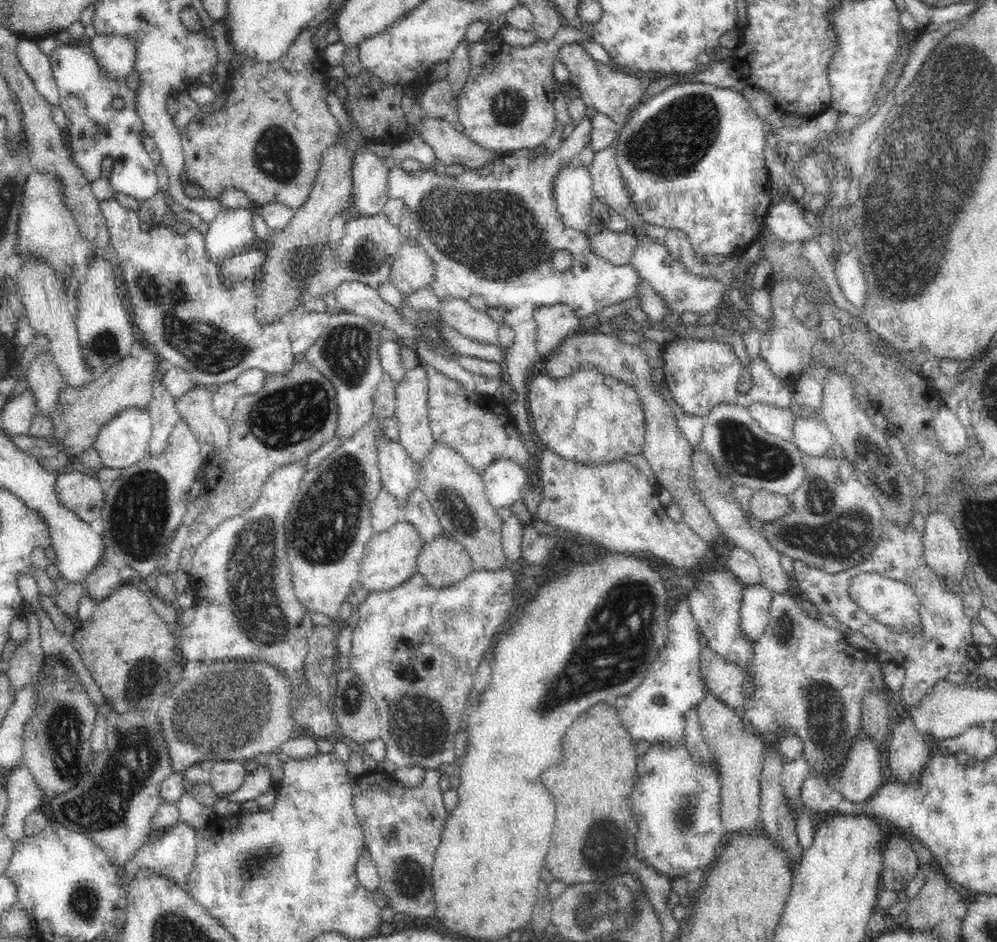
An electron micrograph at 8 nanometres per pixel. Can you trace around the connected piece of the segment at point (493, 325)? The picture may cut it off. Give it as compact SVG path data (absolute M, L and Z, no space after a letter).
M461 298L440 300L436 317L470 340L494 346L499 345L500 323L486 312L472 307L467 300Z

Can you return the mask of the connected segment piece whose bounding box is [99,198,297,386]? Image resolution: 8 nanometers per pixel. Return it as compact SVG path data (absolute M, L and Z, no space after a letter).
M114 198L100 202L99 206L110 229L112 246L123 267L126 290L130 294L128 306L133 315L132 321L144 334L144 340L154 344L159 358L166 360L170 366L178 366L189 372L198 386L226 384L250 369L276 375L288 372L295 363L289 334L297 315L284 315L270 324L260 325L254 311L258 282L240 281L234 283L231 289L225 288L219 273L222 260L212 262L207 259L204 234L197 227L192 227L186 235L181 236L163 222L150 227L148 232L142 232L138 212L122 207Z

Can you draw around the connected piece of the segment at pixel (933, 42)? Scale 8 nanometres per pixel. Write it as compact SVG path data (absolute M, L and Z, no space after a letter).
M962 21L948 22L943 25L939 30L926 34L920 38L920 42L916 44L916 48L910 52L906 66L903 68L903 77L898 80L898 84L895 86L896 100L900 100L908 90L908 86L914 82L917 72L924 64L924 61L928 58L928 55L932 52L932 49L952 30L956 30L958 26L962 24Z

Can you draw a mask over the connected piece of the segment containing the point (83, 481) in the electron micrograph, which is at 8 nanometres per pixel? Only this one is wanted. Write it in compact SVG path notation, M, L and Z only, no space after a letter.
M73 471L60 474L54 485L58 503L90 524L101 518L105 490L96 478Z

